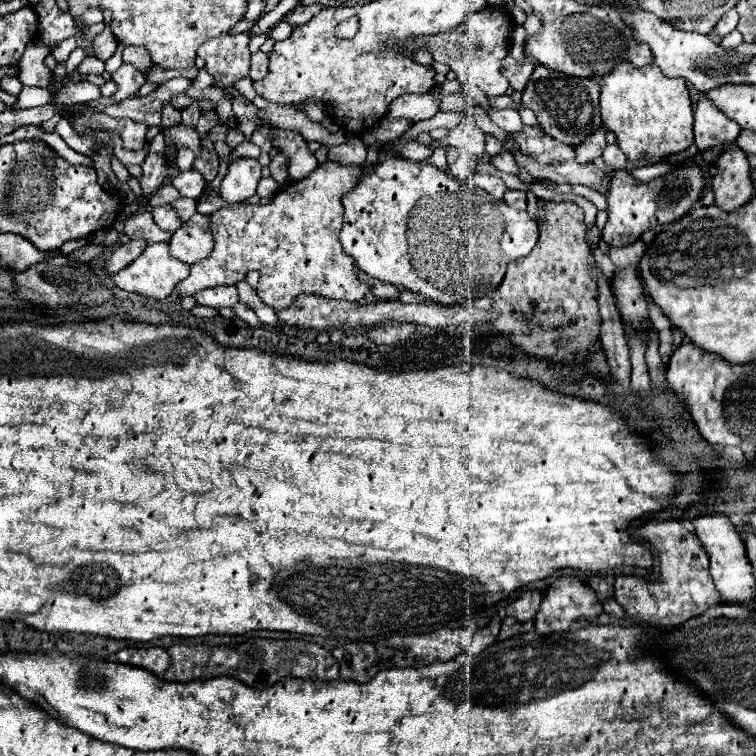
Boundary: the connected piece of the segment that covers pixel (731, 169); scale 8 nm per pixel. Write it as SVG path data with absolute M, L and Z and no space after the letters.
M733 143L729 145L715 163L719 175L713 177L711 189L715 193L715 205L723 211L735 211L743 207L753 197L751 185L751 167L745 153Z

